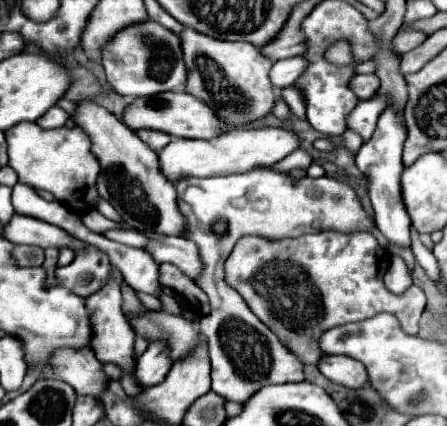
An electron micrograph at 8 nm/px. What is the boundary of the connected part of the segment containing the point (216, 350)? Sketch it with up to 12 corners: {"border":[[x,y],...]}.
{"border":[[273,170],[177,182],[211,312],[211,390],[243,404],[303,364],[225,282],[245,234],[369,230],[355,190]]}

